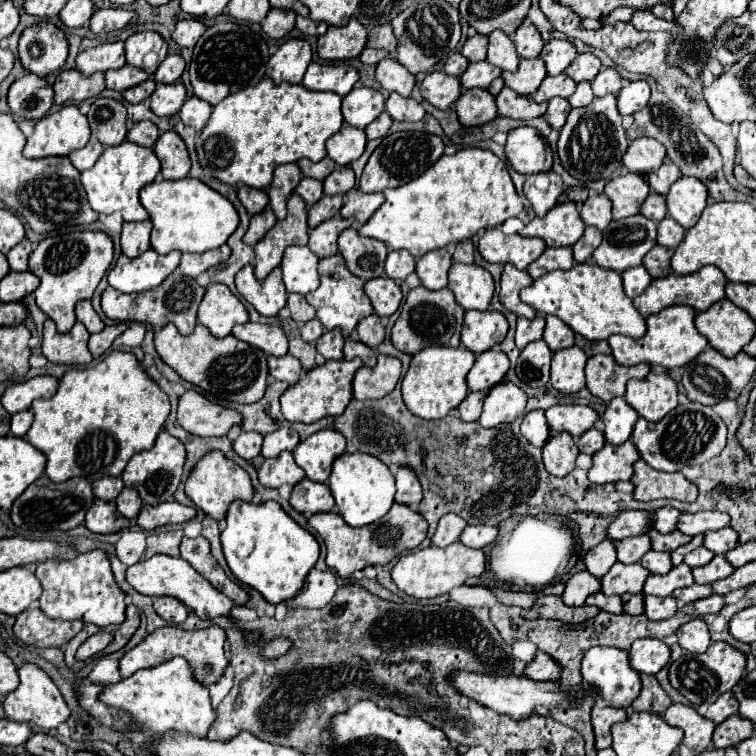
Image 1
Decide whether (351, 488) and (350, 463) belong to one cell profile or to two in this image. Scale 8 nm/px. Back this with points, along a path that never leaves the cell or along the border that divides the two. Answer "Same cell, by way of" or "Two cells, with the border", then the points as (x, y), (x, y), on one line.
Same cell, by way of (348, 475)

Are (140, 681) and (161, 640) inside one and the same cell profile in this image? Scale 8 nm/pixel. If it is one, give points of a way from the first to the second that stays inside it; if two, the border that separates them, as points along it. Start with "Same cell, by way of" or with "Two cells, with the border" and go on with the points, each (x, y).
Two cells, with the border (122, 679), (133, 676), (139, 670), (154, 668), (173, 658), (182, 657), (182, 659), (189, 662), (195, 678), (203, 686), (207, 687)

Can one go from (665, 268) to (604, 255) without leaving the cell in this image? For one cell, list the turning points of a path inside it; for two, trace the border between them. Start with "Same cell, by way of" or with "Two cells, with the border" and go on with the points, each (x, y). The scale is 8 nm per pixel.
Two cells, with the border (642, 265), (644, 257), (648, 255), (648, 253), (652, 251), (652, 249), (657, 245)

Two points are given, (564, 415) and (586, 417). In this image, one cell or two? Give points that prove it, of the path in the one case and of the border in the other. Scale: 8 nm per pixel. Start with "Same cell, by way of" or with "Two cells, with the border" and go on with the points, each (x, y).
Same cell, by way of (575, 419)

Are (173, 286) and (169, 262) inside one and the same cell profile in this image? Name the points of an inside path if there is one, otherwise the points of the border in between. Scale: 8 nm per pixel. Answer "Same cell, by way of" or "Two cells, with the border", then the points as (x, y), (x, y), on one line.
Two cells, with the border (110, 285), (117, 290), (121, 290), (121, 292), (139, 293), (156, 288), (165, 281), (167, 276), (174, 273)

